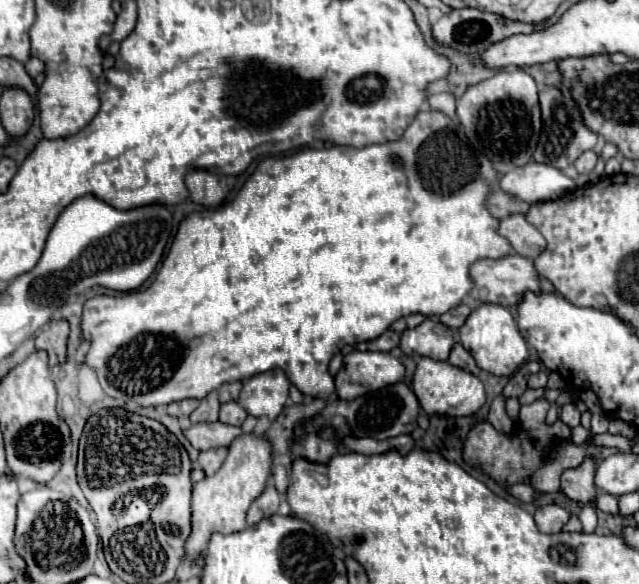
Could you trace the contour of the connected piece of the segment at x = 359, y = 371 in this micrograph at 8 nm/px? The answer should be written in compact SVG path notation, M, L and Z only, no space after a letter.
M352 351L344 357L342 369L336 373L336 393L340 399L356 399L370 391L394 385L404 379L404 365L390 353Z

